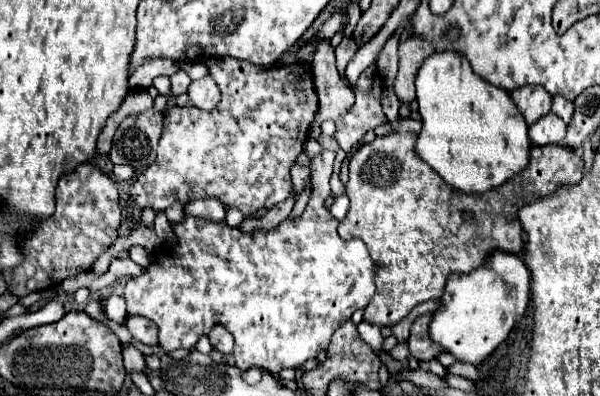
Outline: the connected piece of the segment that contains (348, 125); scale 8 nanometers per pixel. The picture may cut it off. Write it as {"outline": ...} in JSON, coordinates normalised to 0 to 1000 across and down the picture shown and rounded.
{"outline":[[[617,167],[600,187],[593,207],[593,258],[587,278],[560,303],[560,338],[567,374],[583,384],[617,328],[643,308],[643,293],[633,273],[633,237],[637,237],[637,197],[627,192],[627,167]]]}

